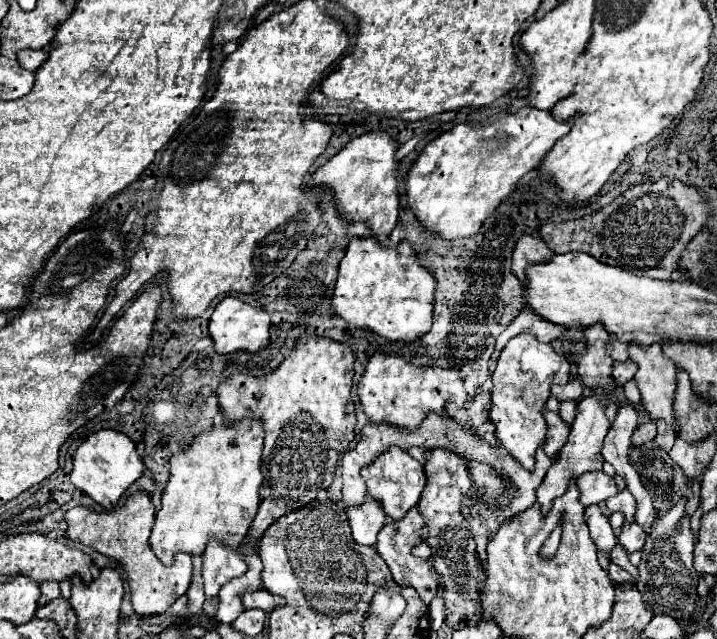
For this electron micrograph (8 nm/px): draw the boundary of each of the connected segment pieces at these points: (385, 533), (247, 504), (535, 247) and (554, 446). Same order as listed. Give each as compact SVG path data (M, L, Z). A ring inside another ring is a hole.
M418 507L410 509L406 513L404 519L400 521L392 521L392 523L386 523L380 533L378 533L378 543L376 543L376 549L380 553L380 557L386 561L386 565L390 569L398 569L398 573L394 573L396 581L402 583L402 585L410 585L418 591L420 599L428 605L432 601L432 597L436 595L438 591L438 575L434 573L434 567L430 565L430 559L420 559L420 557L414 557L412 555L412 549L420 543L424 543L428 537L428 527L418 511Z
M222 419L196 435L186 451L170 457L170 479L162 491L162 505L150 535L152 551L162 563L170 565L178 551L202 555L212 537L230 547L238 545L258 513L258 491L264 483L260 473L262 447L262 419L238 419L232 423Z
M524 233L512 253L512 273L524 283L524 269L530 263L542 263L546 259L550 259L554 255L554 251L538 237L538 235L530 235Z
M544 409L542 413L544 413L544 419L546 419L546 423L548 423L546 441L544 441L544 451L546 451L548 457L554 457L554 455L562 449L562 445L566 443L570 431L568 431L566 423L562 423L562 419L558 417L558 413L552 413L552 411L548 411L548 409Z

